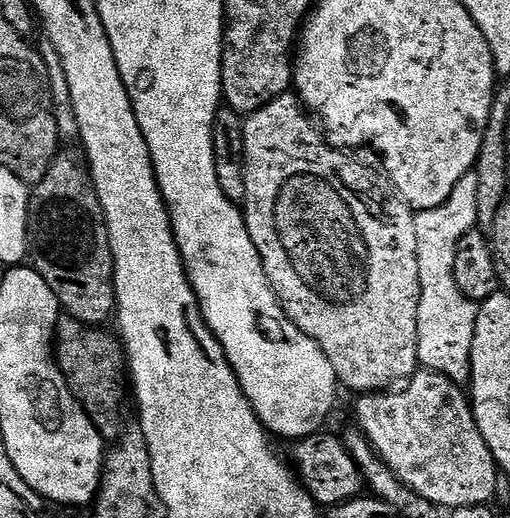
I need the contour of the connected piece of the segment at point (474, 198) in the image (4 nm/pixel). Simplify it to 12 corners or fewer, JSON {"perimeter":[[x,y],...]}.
{"perimeter":[[468,171],[414,214],[417,362],[462,385],[478,304],[453,279],[457,243],[478,226]]}

